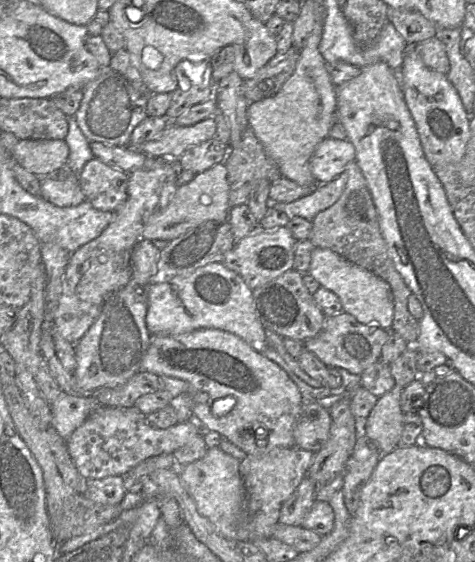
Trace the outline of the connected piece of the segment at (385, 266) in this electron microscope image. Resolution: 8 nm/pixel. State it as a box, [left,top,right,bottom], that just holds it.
[309,161,419,347]

